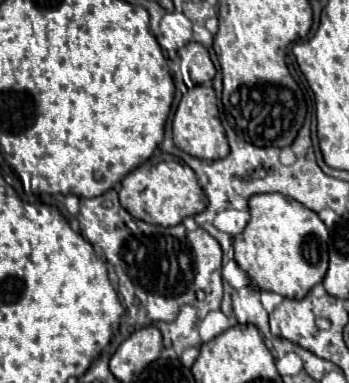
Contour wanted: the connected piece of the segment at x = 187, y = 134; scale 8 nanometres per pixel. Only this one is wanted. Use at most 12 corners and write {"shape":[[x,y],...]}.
{"shape":[[195,85],[173,115],[173,141],[197,159],[227,157],[213,87]]}

